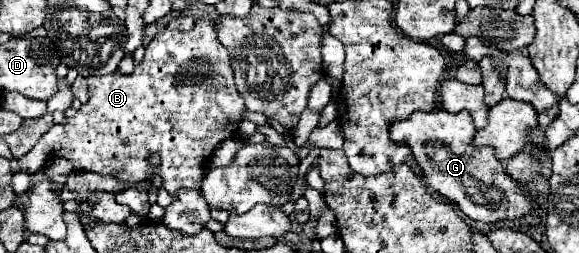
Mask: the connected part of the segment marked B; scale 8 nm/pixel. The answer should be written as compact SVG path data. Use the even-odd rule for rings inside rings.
M199 19L195 23L195 27L191 31L171 31L171 29L163 29L161 33L157 33L151 43L147 45L145 49L145 59L143 63L139 63L133 71L133 75L119 75L119 73L111 73L111 75L103 75L103 77L87 77L87 83L89 83L89 101L85 105L81 105L81 109L67 109L65 111L65 117L67 117L67 123L65 125L53 125L41 139L39 143L27 153L23 155L17 163L19 163L19 171L31 171L31 173L39 173L43 169L43 163L49 159L49 157L63 157L63 159L69 159L73 163L73 169L75 171L93 171L93 173L101 173L101 175L111 175L119 181L121 189L127 189L131 183L139 183L143 179L147 179L149 175L161 175L163 177L163 187L175 195L181 187L187 187L187 189L195 189L199 191L199 183L205 175L205 161L207 157L213 153L213 149L229 139L229 137L235 137L237 133L237 127L241 123L241 113L245 111L245 103L243 103L243 97L237 93L237 87L235 87L235 81L233 81L233 71L231 71L231 65L229 65L229 55L227 55L227 49L219 43L217 39L217 27L209 21L209 19ZM147 153L159 153L161 155L161 165L159 167L153 167L149 161L147 161Z

